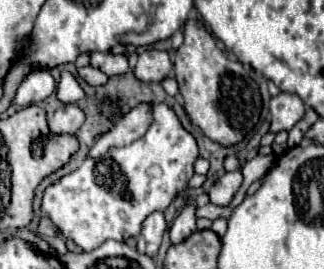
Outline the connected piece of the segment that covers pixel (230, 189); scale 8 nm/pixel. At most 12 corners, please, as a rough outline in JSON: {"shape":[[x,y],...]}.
{"shape":[[239,169],[221,175],[209,189],[211,203],[227,205],[239,191]]}

